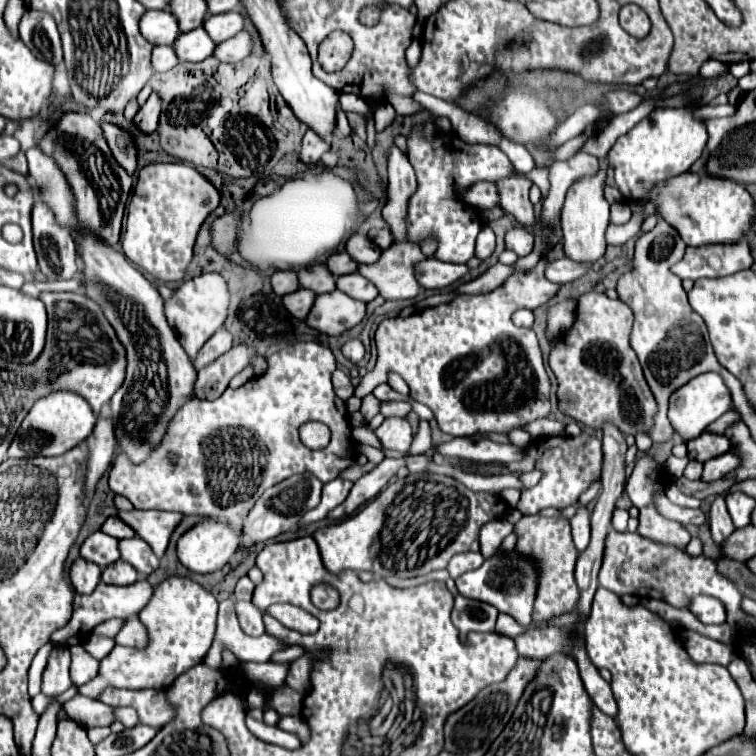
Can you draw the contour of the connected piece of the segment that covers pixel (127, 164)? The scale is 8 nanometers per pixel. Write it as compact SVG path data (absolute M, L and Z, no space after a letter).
M101 123L101 129L105 133L105 139L109 143L109 149L115 157L115 161L129 173L133 175L137 171L137 145L135 139L129 131L125 131L119 125L113 123Z

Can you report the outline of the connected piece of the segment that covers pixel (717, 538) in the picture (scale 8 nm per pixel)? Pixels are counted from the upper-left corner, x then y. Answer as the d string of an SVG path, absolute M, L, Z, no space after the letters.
M717 497L711 505L709 511L709 527L711 527L711 537L717 545L723 545L727 537L731 537L731 533L735 531L735 525L729 517L729 511L725 507L725 499Z

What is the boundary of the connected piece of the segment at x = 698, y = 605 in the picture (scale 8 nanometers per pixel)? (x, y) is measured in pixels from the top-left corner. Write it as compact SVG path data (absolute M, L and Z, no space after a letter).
M699 595L699 597L693 599L689 609L705 625L721 625L721 623L725 623L725 607L715 597Z

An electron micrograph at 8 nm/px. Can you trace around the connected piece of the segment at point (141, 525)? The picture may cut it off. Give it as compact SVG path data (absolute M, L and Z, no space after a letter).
M139 509L127 513L119 511L119 519L123 519L129 527L133 527L135 533L151 545L157 557L165 555L169 539L183 517L185 515L173 511L139 511Z

